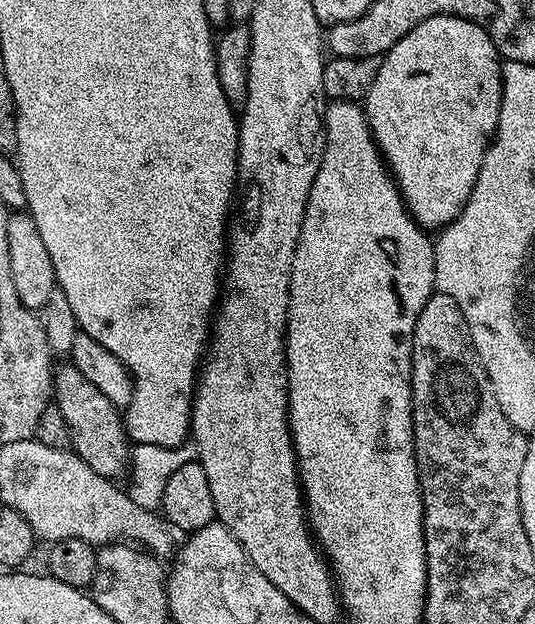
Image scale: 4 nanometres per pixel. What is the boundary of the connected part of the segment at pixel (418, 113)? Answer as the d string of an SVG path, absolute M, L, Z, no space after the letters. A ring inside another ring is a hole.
M428 17L419 23L395 47L391 47L381 57L379 75L375 75L375 83L371 83L371 91L366 95L363 102L365 118L369 120L369 129L377 141L377 148L381 150L381 155L385 159L386 166L393 179L397 183L397 190L400 191L405 207L413 217L413 220L426 231L440 231L446 225L450 225L463 211L471 191L475 187L475 179L479 179L479 167L483 167L485 153L489 149L489 143L493 140L493 135L497 131L499 123L499 111L501 110L501 66L503 58L497 52L495 43L491 43L491 35L483 27L471 23L462 17Z

